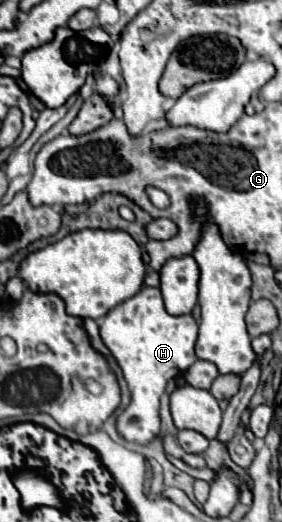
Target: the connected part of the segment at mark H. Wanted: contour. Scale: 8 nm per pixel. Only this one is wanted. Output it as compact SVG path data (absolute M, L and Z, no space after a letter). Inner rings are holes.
M142 286L138 294L120 302L102 318L100 338L120 366L132 396L128 408L116 418L116 430L126 442L150 444L160 438L160 396L168 380L184 374L194 364L196 336L198 324L192 314L168 314L160 288L150 286ZM132 418L136 418L136 422L130 422Z

